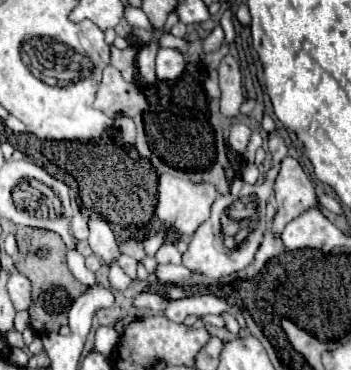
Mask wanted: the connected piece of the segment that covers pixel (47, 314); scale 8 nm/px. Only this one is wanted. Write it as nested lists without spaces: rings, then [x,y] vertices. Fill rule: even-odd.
[[[20,227],[16,233],[18,241],[18,261],[16,269],[26,275],[32,283],[32,305],[28,309],[30,313],[30,325],[38,335],[58,331],[62,325],[68,323],[68,309],[74,299],[78,299],[86,287],[74,279],[74,275],[66,267],[66,245],[60,235],[46,231],[46,229],[34,229],[34,227]]]

